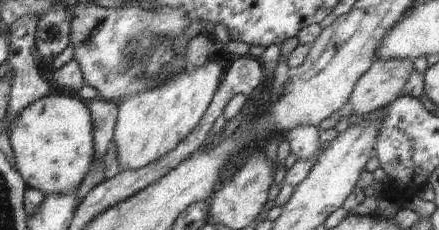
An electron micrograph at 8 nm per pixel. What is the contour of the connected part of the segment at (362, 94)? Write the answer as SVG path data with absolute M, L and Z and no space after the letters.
M376 60L359 78L346 102L348 114L366 114L381 109L404 94L404 86L411 76L410 60Z

